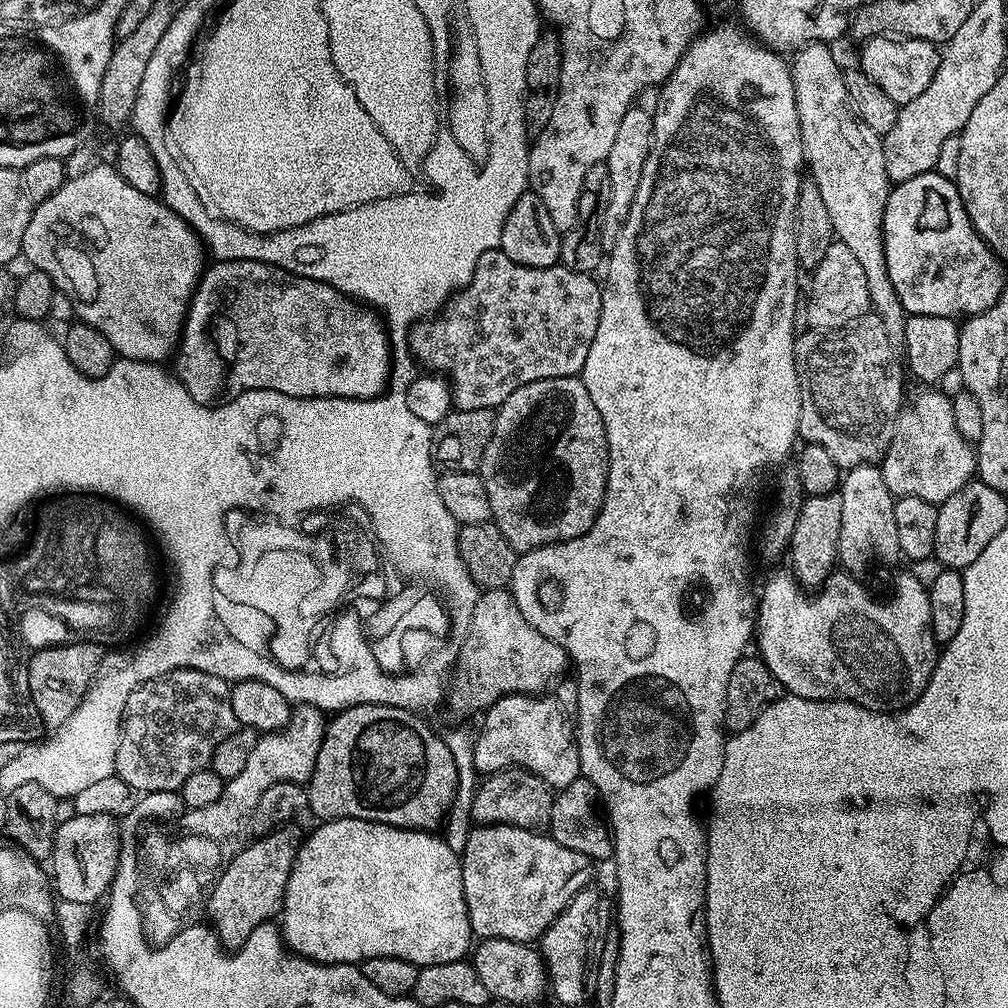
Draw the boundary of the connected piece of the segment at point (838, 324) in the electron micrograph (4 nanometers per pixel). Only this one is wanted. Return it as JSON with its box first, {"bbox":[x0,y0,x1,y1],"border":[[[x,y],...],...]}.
{"bbox":[808,243,869,332],"border":[[[832,243],[822,262],[818,262],[815,272],[811,273],[810,280],[812,289],[808,292],[809,329],[833,332],[836,328],[846,327],[869,311],[866,274],[862,274],[862,266],[856,264],[854,254],[850,254],[850,250],[844,244]]]}

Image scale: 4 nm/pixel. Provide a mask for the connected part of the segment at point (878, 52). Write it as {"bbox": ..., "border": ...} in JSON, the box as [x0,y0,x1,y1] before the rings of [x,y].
{"bbox":[858,34,940,106],"border":[[[881,34],[867,37],[863,44],[864,49],[861,50],[858,61],[860,71],[864,72],[866,78],[870,78],[870,82],[874,82],[874,86],[878,86],[882,94],[886,94],[886,98],[890,98],[897,106],[918,98],[918,94],[922,94],[922,90],[930,86],[940,65],[937,45],[925,40],[909,40],[897,38],[892,34]]]}

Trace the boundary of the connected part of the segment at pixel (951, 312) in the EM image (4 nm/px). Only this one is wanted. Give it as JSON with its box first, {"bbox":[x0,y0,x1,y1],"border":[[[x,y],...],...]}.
{"bbox":[884,170,1006,316],"border":[[[935,170],[896,184],[889,191],[888,201],[884,204],[884,253],[890,282],[902,302],[905,313],[914,316],[979,316],[996,304],[996,299],[1006,286],[1005,265],[1001,264],[996,253],[974,230],[955,183]]]}

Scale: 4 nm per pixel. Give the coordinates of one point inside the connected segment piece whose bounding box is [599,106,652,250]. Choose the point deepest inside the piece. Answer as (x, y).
(631, 145)

